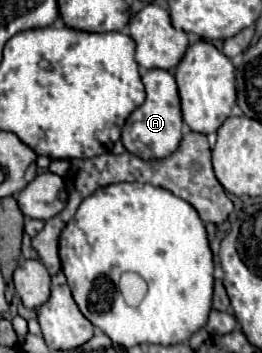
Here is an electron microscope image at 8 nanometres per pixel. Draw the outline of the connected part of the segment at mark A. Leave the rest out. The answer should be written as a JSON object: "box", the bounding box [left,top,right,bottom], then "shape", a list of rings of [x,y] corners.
{"box":[121,69,183,159],"shape":[[[153,69],[143,73],[143,85],[147,91],[145,103],[129,115],[123,127],[121,141],[129,153],[141,159],[161,159],[165,155],[171,155],[177,149],[177,143],[181,141],[183,121],[181,121],[181,109],[179,109],[177,83],[169,71]]]}

